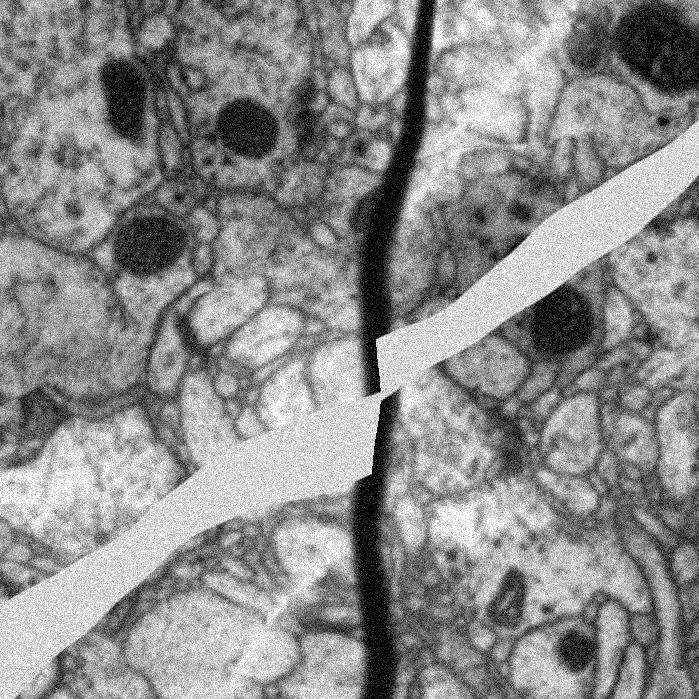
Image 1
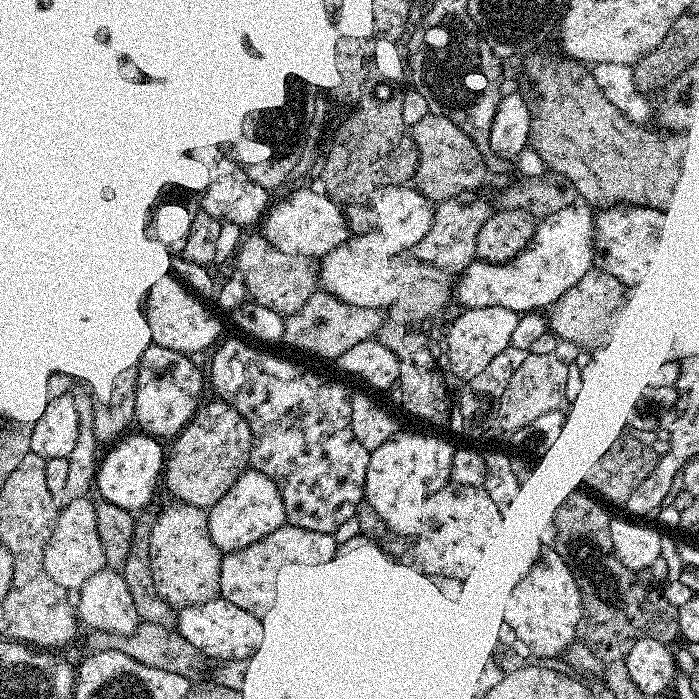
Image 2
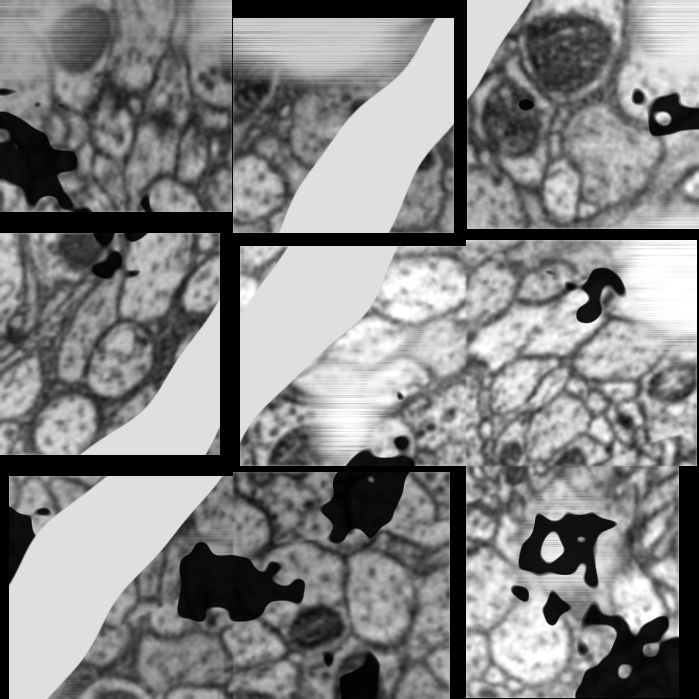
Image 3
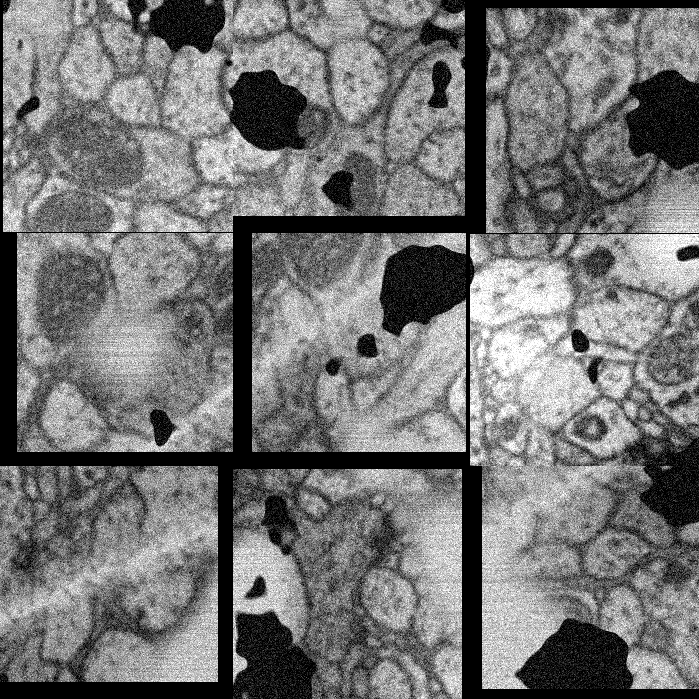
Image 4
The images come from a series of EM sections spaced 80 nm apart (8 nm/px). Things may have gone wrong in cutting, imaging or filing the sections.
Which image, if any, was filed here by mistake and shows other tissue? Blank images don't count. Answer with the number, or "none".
1

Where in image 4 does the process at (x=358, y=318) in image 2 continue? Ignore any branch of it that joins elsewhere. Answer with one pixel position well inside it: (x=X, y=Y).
(x=575, y=510)

